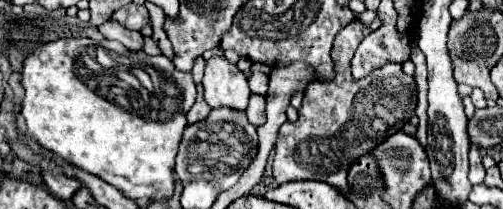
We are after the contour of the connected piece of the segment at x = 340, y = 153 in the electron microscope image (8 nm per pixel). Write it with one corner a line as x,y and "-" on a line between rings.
376,17
370,25
364,25
360,19
356,19
336,35
332,47
334,79
310,83
304,91
302,107
298,109
298,121
286,121
278,131
272,163
276,183
322,181
336,187
340,193
346,193
348,165
356,157
366,155
372,147
384,141
384,137
400,131
414,115
418,95
416,81
402,71
400,63
382,65
364,79
354,79
350,75
350,61
356,47
380,25
380,17

